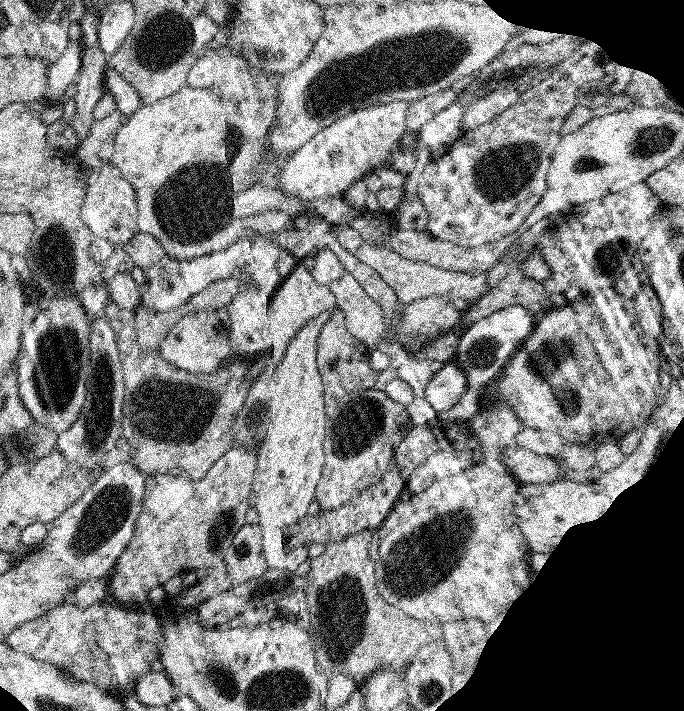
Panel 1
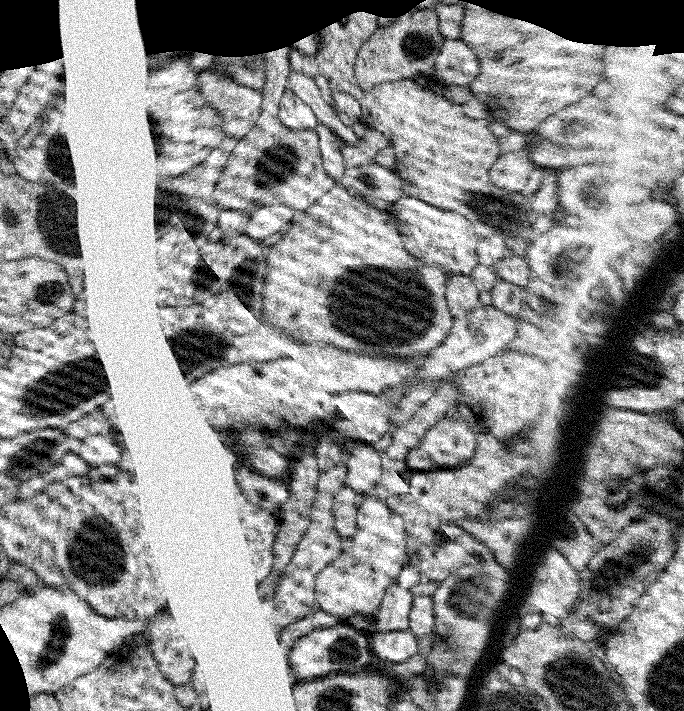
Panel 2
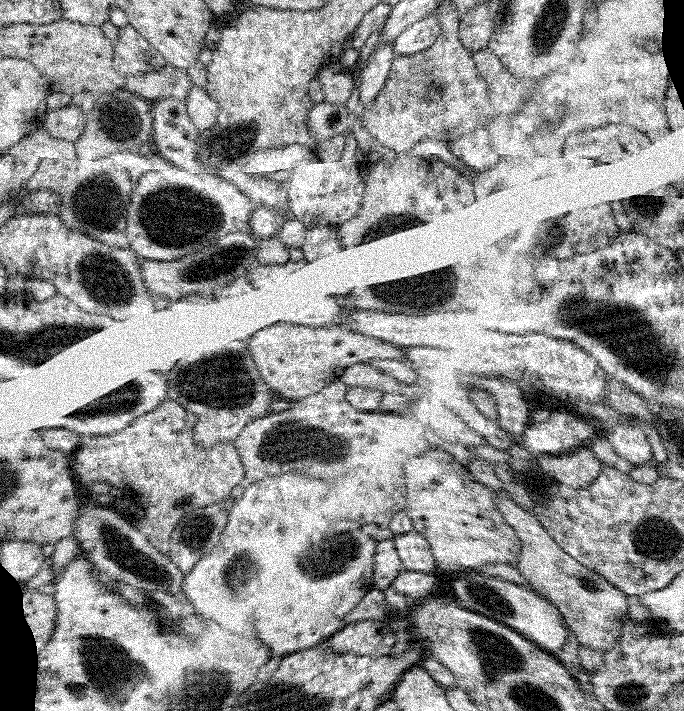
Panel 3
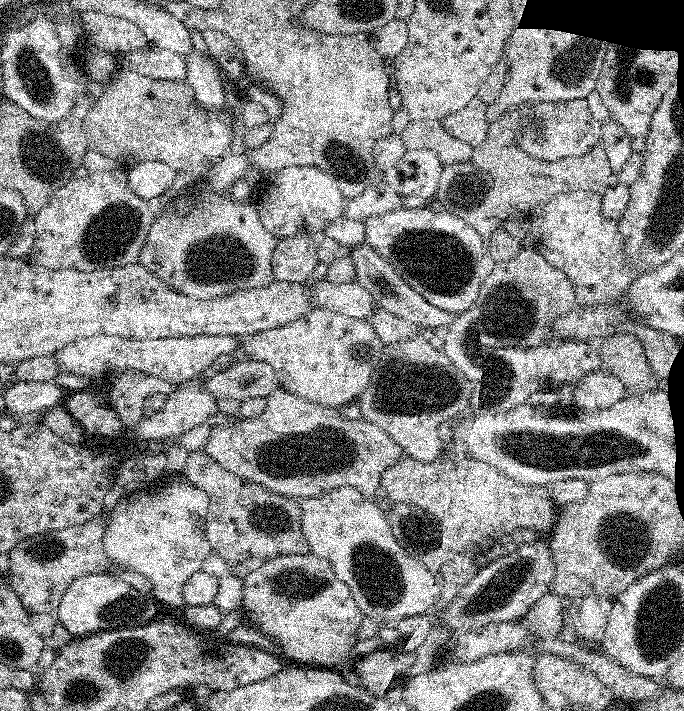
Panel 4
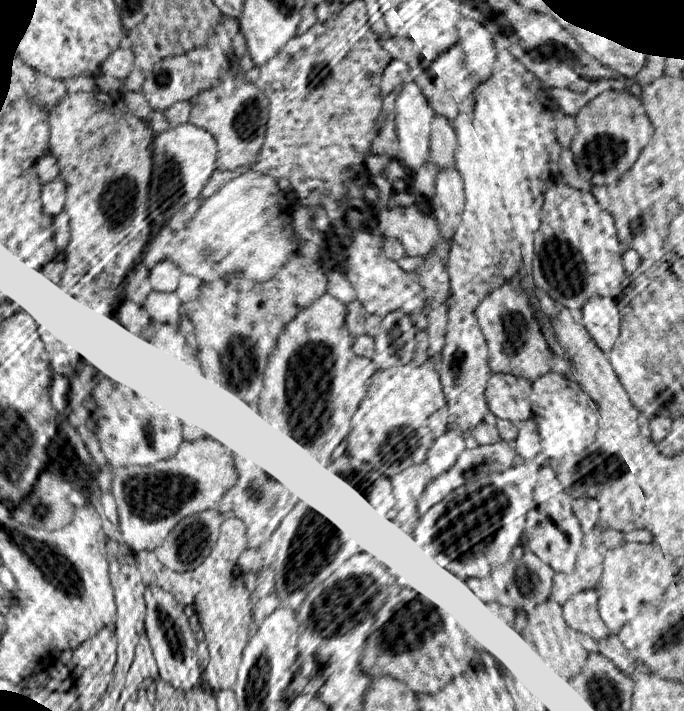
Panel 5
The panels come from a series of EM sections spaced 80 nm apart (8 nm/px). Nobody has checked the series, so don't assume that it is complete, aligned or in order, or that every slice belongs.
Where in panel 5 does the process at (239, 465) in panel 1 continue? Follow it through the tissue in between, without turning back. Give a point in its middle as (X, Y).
(225, 614)

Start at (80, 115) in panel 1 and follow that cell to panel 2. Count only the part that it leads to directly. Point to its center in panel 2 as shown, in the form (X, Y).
(307, 90)

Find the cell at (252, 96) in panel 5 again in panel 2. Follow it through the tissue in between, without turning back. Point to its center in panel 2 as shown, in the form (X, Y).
(172, 641)

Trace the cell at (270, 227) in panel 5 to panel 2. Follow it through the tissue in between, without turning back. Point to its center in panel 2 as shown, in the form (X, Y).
(355, 582)

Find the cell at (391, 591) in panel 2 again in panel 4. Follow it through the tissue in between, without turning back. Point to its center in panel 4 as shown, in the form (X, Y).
(199, 590)

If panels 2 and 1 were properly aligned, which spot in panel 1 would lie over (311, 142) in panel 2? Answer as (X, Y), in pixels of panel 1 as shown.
(122, 59)

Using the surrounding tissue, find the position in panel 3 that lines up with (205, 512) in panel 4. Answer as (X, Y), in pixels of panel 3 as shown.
(409, 476)

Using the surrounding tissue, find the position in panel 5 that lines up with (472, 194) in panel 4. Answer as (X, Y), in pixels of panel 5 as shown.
(518, 581)

